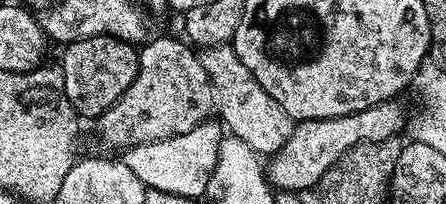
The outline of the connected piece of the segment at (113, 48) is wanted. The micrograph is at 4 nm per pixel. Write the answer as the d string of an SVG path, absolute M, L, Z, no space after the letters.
M95 34L86 40L69 42L63 47L64 83L66 100L76 109L81 119L99 119L130 88L138 72L140 56L137 47L131 42L123 42L105 34Z

